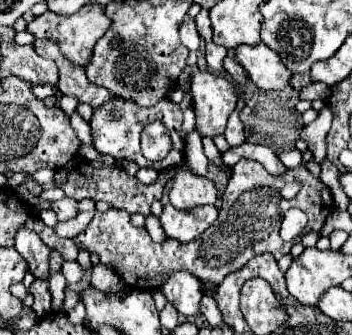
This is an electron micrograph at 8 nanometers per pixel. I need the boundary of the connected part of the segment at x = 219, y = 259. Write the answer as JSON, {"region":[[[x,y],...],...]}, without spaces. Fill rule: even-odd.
{"region":[[[242,159],[232,167],[230,181],[222,193],[218,221],[208,227],[208,231],[204,231],[200,239],[194,239],[190,243],[180,243],[174,239],[154,243],[144,227],[138,229],[130,223],[128,211],[112,207],[104,213],[96,211],[86,231],[72,237],[72,241],[78,249],[96,253],[100,257],[100,263],[114,265],[114,271],[130,289],[158,289],[168,271],[188,271],[202,283],[210,281],[214,285],[220,285],[228,273],[244,267],[244,263],[248,263],[248,259],[258,253],[284,255],[284,241],[280,239],[278,231],[282,217],[290,207],[300,207],[308,215],[308,225],[304,227],[304,233],[310,233],[318,231],[324,225],[326,217],[334,211],[334,199],[330,189],[318,177],[310,175],[304,165],[296,169],[286,169],[282,175],[276,177],[270,175],[258,161]],[[294,179],[302,183],[300,193],[294,199],[284,199],[280,195],[280,189]]]}

